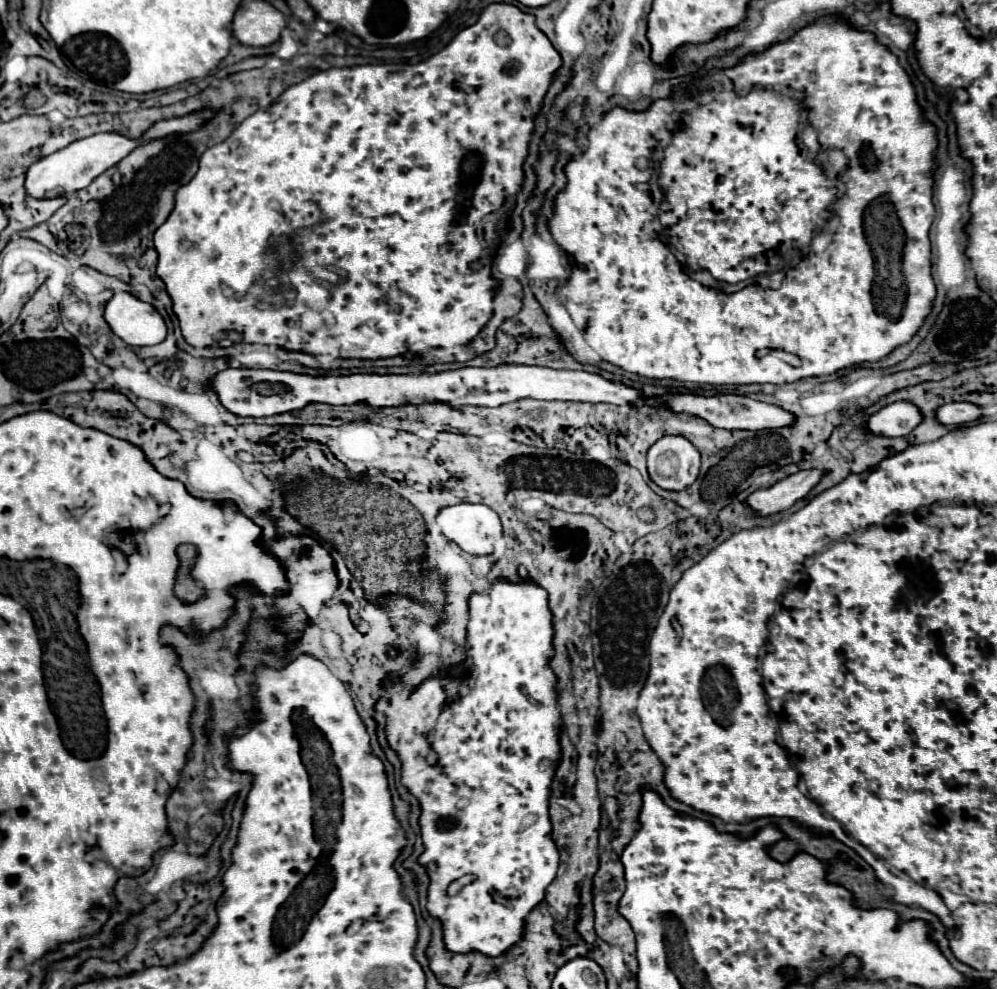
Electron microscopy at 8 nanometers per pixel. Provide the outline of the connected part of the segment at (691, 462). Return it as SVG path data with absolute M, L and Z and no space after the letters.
M665 435L649 449L647 469L661 489L681 491L699 475L699 451L683 435Z

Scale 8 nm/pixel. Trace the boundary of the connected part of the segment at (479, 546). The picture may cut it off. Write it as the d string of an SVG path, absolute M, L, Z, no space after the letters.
M453 505L445 507L437 515L437 525L441 533L457 543L465 553L469 555L491 555L495 549L495 543L503 537L499 515L487 507L487 505Z

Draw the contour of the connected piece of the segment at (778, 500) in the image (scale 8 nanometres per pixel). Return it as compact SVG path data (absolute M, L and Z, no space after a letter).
M799 471L775 483L773 487L751 493L745 503L759 517L775 515L789 509L797 499L803 499L813 489L813 485L817 485L819 479L821 479L821 471Z

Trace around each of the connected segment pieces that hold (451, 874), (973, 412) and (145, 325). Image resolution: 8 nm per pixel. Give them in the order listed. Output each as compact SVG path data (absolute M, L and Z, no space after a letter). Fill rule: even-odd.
M497 579L487 595L471 597L467 631L477 631L477 649L473 647L473 687L469 695L449 703L439 679L427 679L407 699L391 705L387 717L387 739L403 761L403 785L421 803L419 823L425 853L419 857L419 863L427 867L431 877L427 909L433 917L443 921L445 947L453 953L479 951L495 957L521 939L523 919L545 897L545 887L553 881L559 865L559 853L551 841L551 821L547 815L553 769L539 769L543 757L553 765L561 757L561 711L555 687L551 687L555 675L549 669L549 659L553 657L549 637L553 637L553 627L551 611L547 607L547 591L535 583L513 585ZM463 797L469 799L469 805L457 809L457 801ZM467 873L477 875L473 889L461 889L455 897L449 897L449 883ZM489 889L513 899L513 905L507 907L493 901Z
M947 403L935 411L935 419L941 425L963 425L981 417L981 409L969 403Z
M115 293L105 305L105 321L127 345L157 345L165 339L167 327L153 305L139 301L131 293Z

